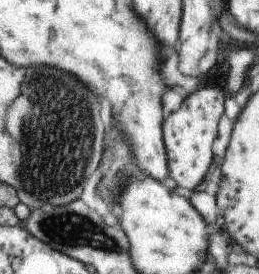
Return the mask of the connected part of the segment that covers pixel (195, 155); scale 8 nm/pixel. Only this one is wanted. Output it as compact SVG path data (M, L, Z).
M203 85L187 95L177 110L169 113L161 124L163 145L168 167L168 182L186 190L194 190L212 164L213 142L217 137L217 124L223 113L226 93Z

